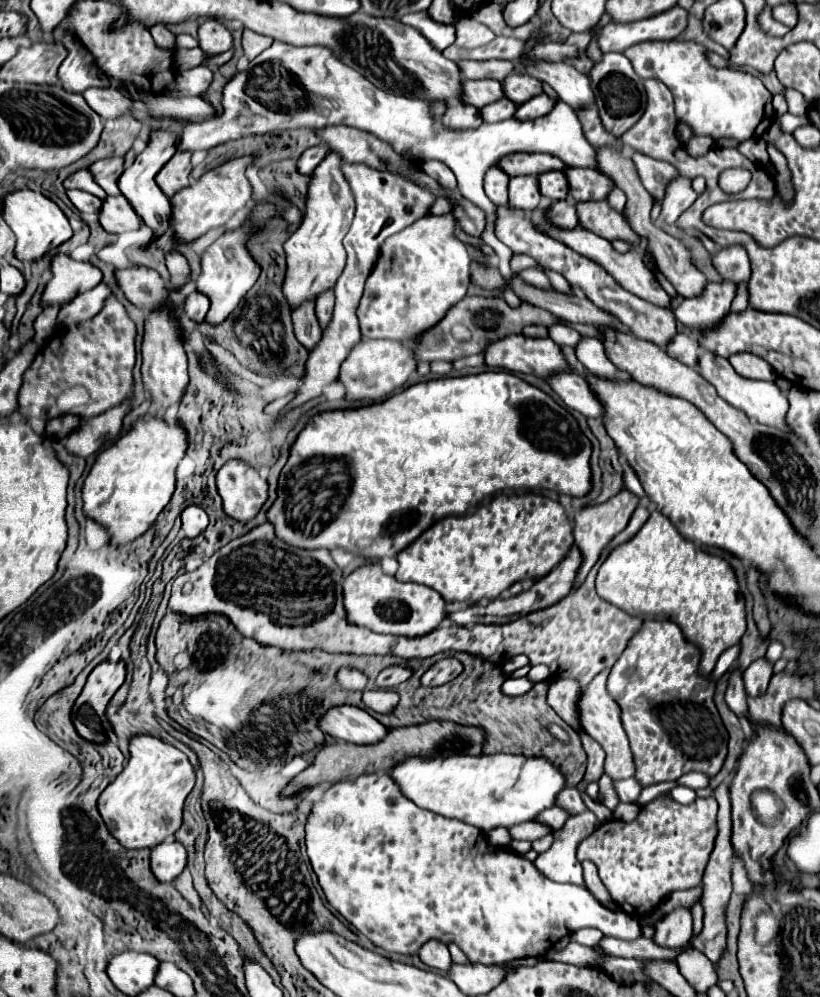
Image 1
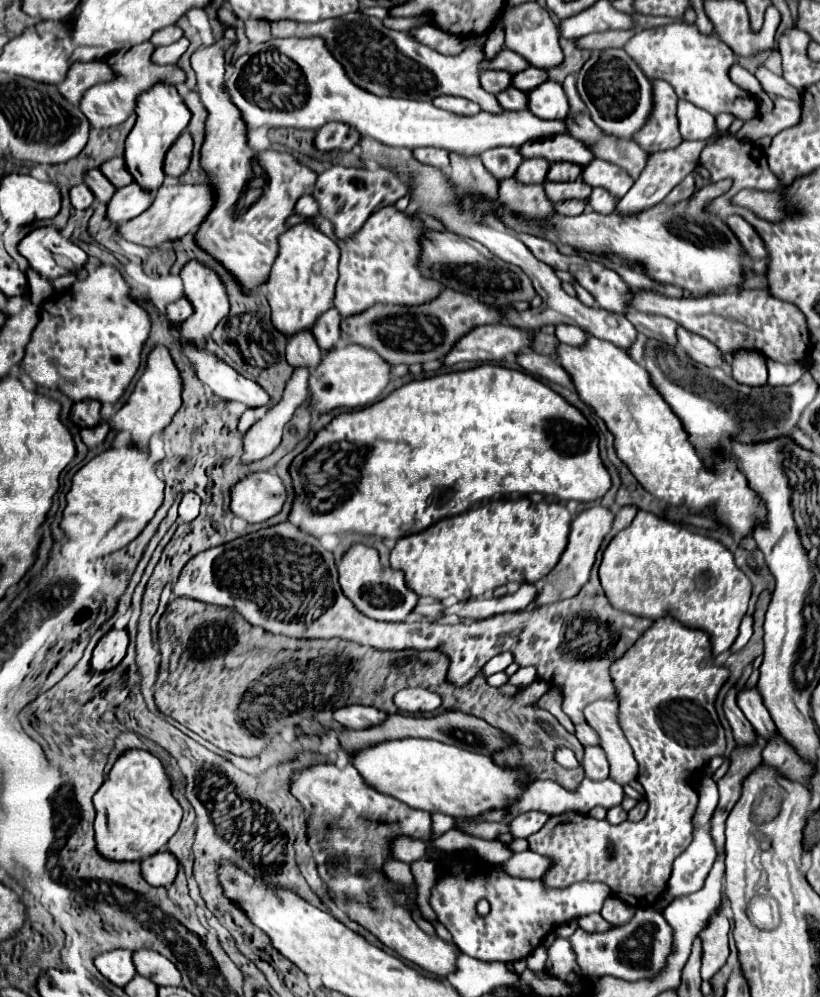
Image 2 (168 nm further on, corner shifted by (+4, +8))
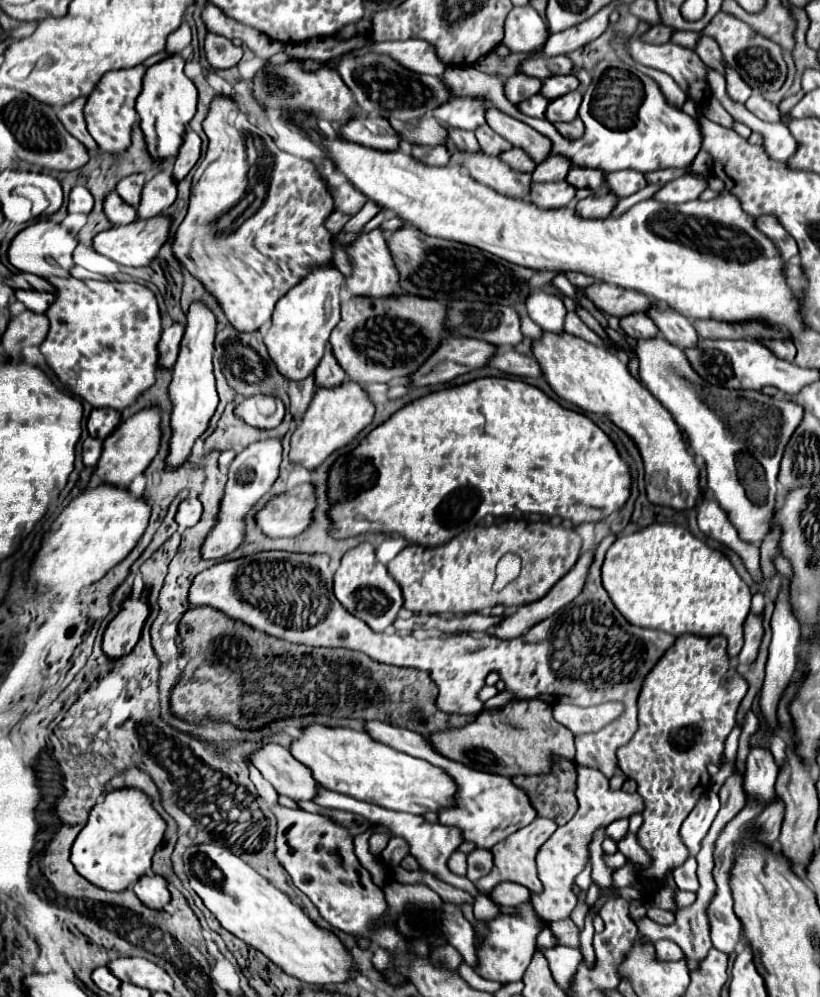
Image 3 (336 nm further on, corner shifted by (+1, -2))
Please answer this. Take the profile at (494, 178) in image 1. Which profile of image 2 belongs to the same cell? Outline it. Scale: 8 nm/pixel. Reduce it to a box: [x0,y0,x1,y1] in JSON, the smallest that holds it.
[480,148,524,180]

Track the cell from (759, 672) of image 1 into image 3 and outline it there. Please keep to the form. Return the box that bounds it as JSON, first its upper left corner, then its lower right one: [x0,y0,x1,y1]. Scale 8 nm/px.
[745,746,779,802]

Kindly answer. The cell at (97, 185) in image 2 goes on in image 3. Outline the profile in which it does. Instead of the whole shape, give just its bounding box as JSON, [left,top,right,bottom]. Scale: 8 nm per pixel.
[103,192,135,226]

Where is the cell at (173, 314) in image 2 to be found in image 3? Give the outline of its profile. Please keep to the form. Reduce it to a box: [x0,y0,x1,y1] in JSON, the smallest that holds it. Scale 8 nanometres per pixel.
[159,322,185,368]

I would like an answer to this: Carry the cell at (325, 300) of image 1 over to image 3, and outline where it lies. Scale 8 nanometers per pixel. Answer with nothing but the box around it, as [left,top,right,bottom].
[315,346,345,388]

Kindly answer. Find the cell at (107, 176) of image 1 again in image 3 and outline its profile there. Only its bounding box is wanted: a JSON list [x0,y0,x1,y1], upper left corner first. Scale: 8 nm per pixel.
[115,172,145,206]

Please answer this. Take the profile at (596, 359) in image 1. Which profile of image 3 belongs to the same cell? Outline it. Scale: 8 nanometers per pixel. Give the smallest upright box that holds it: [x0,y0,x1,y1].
[527,290,567,334]

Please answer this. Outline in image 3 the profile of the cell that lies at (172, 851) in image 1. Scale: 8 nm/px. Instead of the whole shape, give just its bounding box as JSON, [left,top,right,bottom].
[133,872,171,910]

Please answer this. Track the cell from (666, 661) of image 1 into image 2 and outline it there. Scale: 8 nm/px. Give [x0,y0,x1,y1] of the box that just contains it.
[528,616,730,908]

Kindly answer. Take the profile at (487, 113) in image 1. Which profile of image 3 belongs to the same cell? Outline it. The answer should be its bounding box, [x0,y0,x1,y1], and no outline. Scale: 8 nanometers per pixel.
[517,94,549,118]

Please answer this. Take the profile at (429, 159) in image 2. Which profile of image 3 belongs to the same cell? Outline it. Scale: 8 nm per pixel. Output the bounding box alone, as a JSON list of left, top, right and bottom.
[411,146,451,166]

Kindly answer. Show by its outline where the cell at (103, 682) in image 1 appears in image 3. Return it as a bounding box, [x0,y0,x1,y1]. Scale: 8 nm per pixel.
[103,592,149,658]

